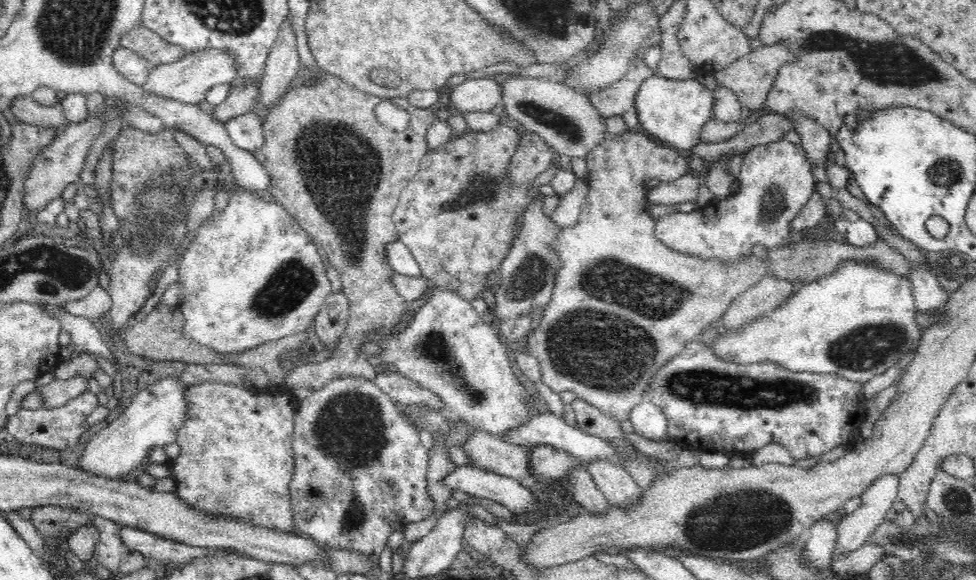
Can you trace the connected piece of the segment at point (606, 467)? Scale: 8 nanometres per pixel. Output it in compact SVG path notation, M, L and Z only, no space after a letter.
M600 458L592 460L586 465L586 469L611 506L628 508L640 502L644 489L632 479L624 466L610 462L607 458Z

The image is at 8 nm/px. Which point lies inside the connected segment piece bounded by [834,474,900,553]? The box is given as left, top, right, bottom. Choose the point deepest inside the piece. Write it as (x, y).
(855, 528)

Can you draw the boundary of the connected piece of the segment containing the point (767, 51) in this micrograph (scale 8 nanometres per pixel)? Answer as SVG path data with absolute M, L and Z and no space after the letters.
M786 41L783 43L777 42L773 45L762 45L755 50L751 50L750 54L746 54L746 56L735 60L720 70L715 69L712 74L717 80L718 86L728 88L736 94L746 116L755 117L765 111L764 104L767 100L767 94L776 80L778 70L782 68L782 65L792 64L796 60L798 60L798 57L794 55L794 51L790 51Z

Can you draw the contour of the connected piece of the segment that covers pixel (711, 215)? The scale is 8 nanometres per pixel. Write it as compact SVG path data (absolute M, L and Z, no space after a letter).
M786 140L772 142L768 145L754 146L744 153L738 181L738 192L732 193L722 201L717 201L701 210L689 214L679 212L659 218L654 223L655 237L676 252L688 256L699 256L701 260L721 260L725 264L734 264L752 254L754 246L764 246L767 250L782 248L790 242L792 232L790 224L801 214L815 191L815 179L806 152L800 144Z

